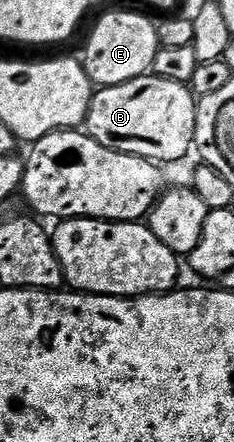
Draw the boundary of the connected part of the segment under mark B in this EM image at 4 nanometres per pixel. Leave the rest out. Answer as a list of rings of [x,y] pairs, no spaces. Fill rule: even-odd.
[[[148,73],[133,81],[125,81],[121,85],[98,88],[92,94],[85,130],[93,136],[105,149],[113,149],[121,153],[129,153],[137,157],[152,159],[154,163],[168,165],[192,154],[195,145],[195,108],[196,96],[191,94],[188,84],[177,81],[165,81],[165,77]]]

